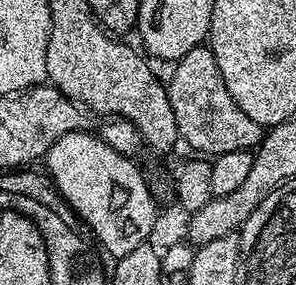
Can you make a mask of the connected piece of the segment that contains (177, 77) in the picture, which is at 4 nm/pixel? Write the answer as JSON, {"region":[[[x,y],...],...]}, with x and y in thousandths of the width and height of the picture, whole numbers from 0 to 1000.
{"region":[[[696,154],[652,165],[639,193],[588,218],[581,242],[591,246],[557,295],[615,505],[632,505],[662,540],[716,554],[774,530],[848,530],[872,512],[889,488],[892,442],[855,432],[855,418],[787,361],[787,333],[774,333],[774,305],[760,305],[760,277],[747,277],[747,235],[733,235],[713,168]]]}

